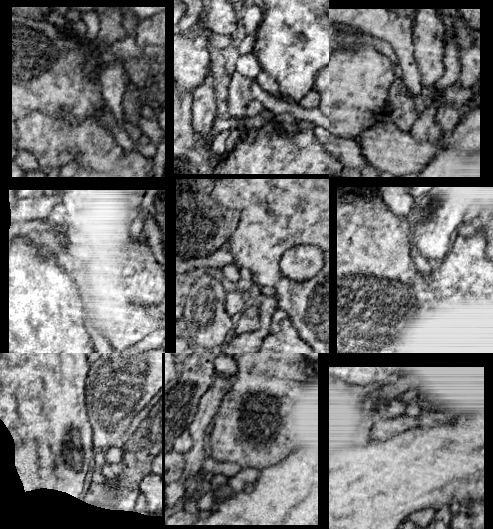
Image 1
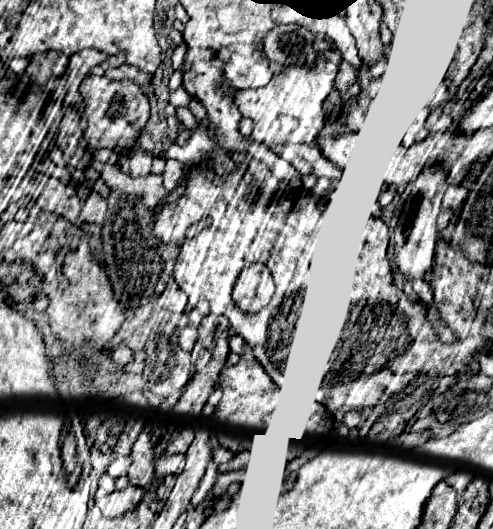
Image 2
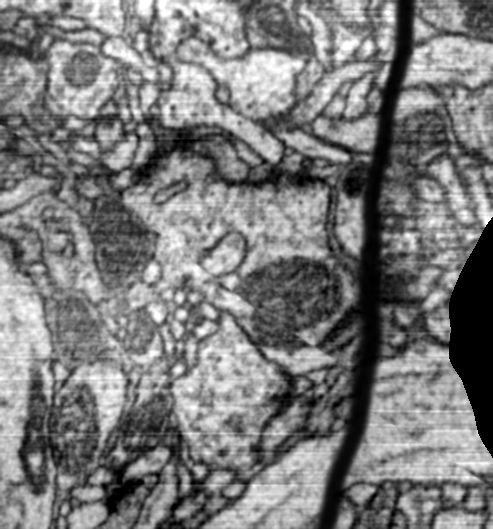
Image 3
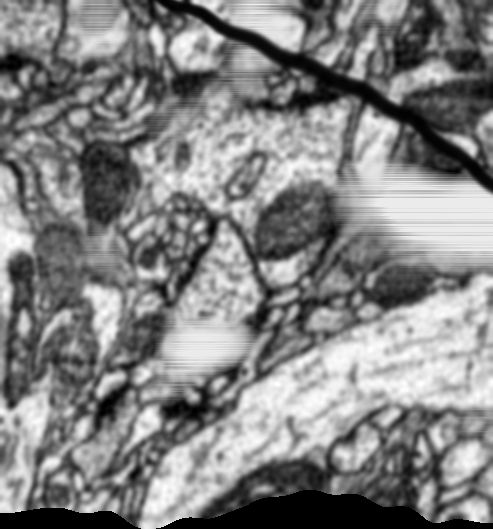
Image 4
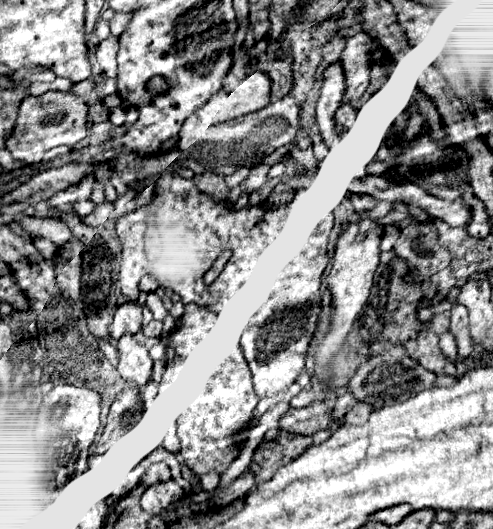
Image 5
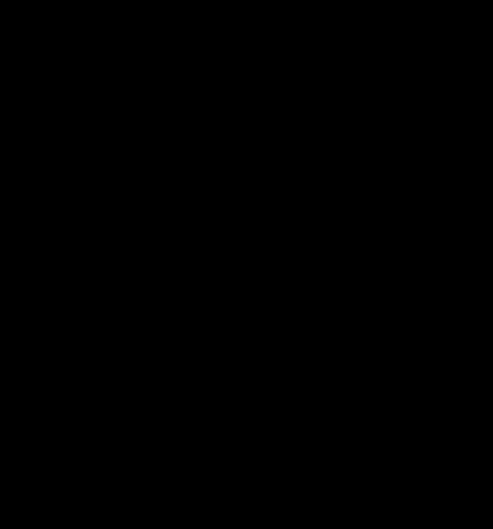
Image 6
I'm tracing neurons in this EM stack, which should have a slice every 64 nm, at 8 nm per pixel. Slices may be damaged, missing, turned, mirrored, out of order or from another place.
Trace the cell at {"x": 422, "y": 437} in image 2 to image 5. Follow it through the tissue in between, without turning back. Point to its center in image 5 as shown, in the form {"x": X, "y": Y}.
{"x": 319, "y": 416}

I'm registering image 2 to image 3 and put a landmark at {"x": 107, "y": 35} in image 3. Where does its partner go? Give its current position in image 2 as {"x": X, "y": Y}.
{"x": 142, "y": 72}

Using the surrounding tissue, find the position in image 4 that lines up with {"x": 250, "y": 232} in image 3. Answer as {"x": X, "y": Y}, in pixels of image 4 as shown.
{"x": 272, "y": 149}

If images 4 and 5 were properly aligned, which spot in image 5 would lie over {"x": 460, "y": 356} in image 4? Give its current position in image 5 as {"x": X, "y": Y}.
{"x": 464, "y": 454}

